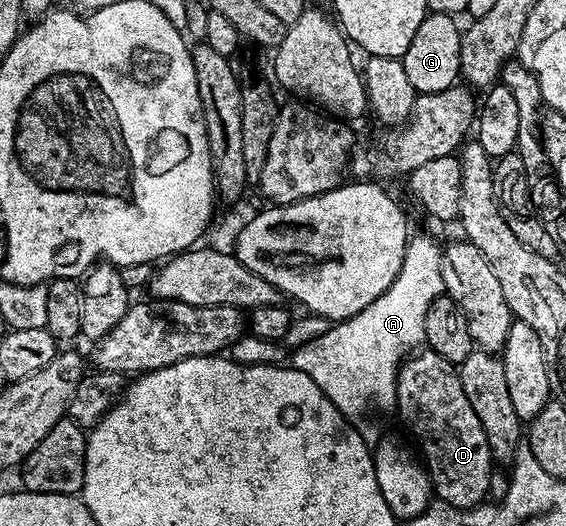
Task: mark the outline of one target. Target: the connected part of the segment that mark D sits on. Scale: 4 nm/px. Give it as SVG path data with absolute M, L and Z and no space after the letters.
M421 351L410 356L397 372L396 412L401 412L405 425L413 429L413 437L425 456L423 468L429 475L436 500L446 501L456 509L473 509L489 497L489 480L495 471L495 462L487 447L487 435L483 435L483 423L475 415L467 395L463 395L463 383L458 366L432 351Z

